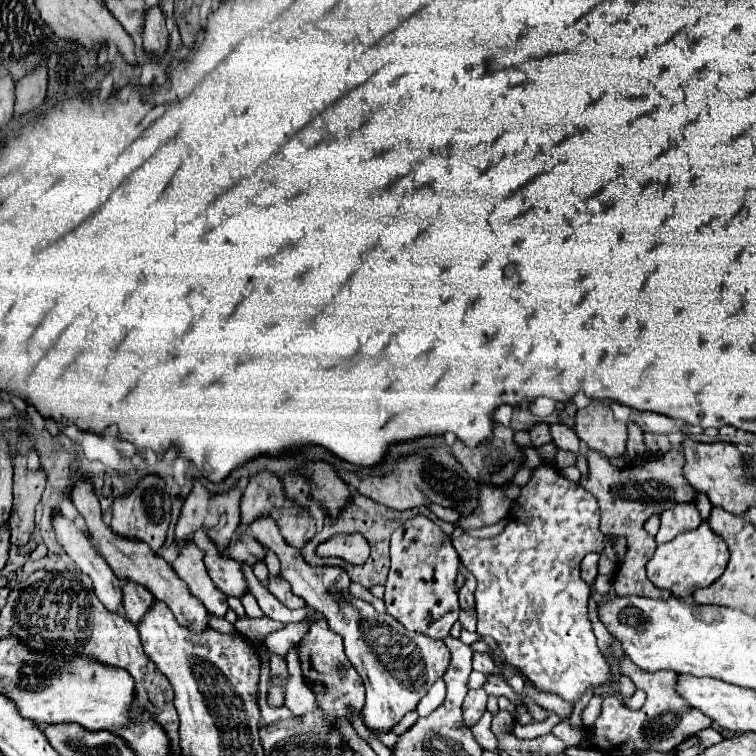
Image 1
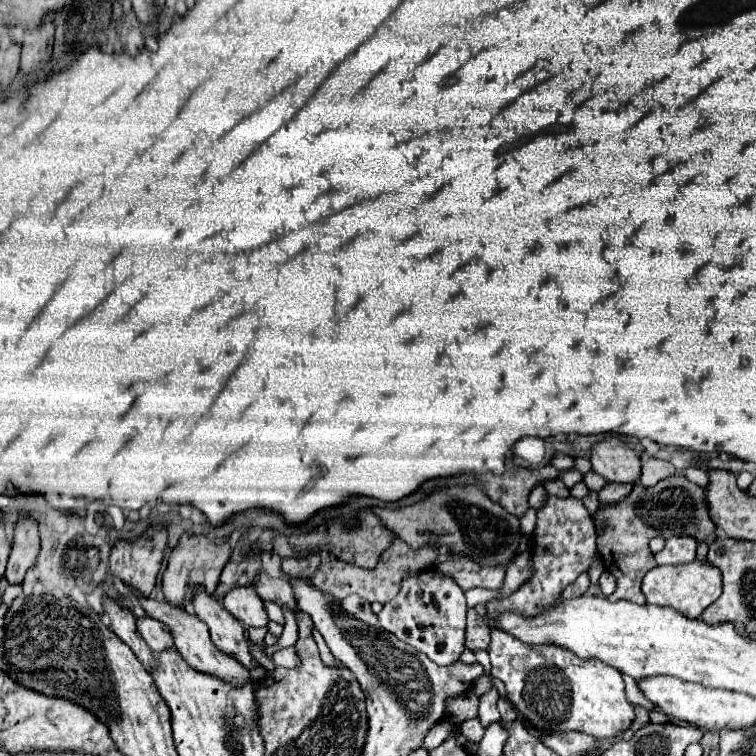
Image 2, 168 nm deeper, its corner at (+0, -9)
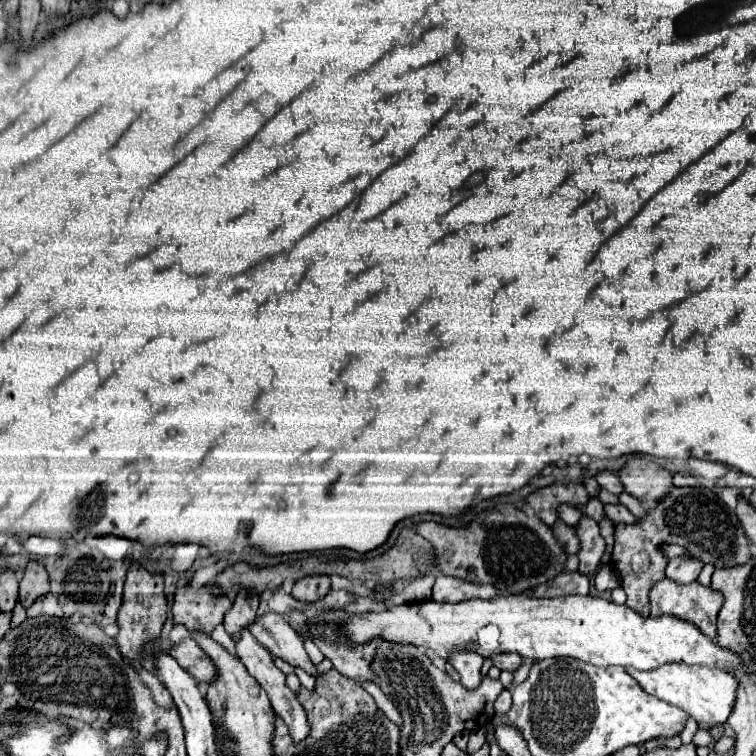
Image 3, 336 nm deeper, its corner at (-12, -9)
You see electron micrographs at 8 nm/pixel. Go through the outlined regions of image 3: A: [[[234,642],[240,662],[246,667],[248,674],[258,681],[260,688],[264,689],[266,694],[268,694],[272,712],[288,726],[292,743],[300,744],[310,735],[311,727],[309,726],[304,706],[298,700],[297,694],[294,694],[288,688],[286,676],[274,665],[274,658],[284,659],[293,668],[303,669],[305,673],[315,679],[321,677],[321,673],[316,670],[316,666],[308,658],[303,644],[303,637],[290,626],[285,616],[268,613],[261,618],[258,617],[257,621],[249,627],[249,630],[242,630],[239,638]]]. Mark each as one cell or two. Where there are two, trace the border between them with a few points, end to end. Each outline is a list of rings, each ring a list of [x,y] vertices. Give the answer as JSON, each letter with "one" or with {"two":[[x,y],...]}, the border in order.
{"A":{"two":[[249,630],[261,644],[273,658]]}}

